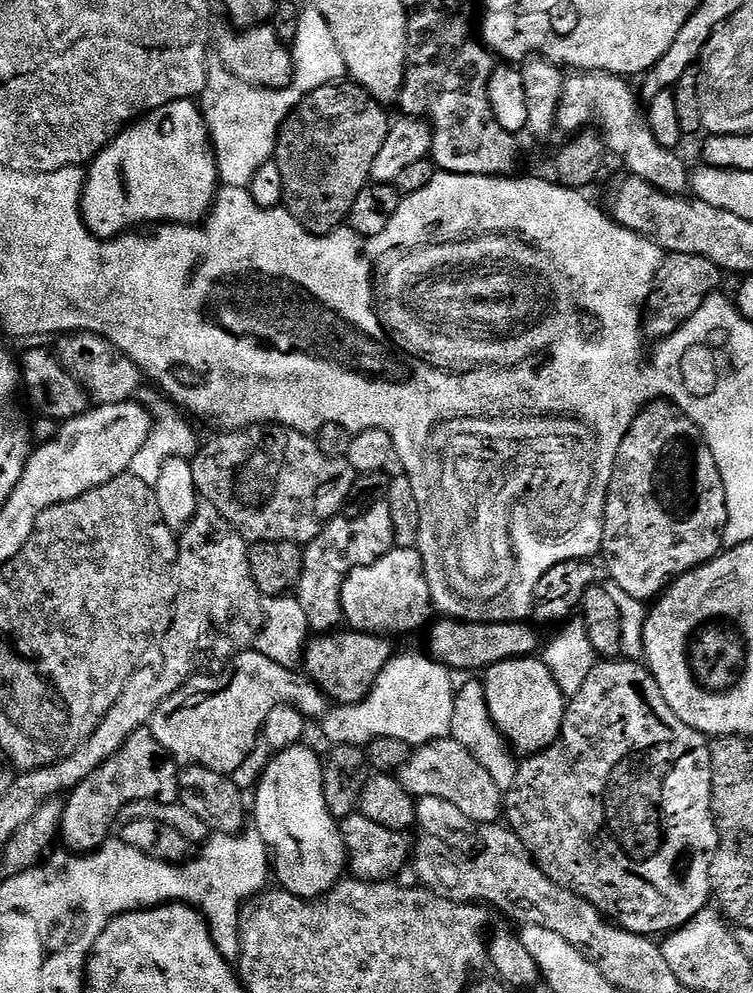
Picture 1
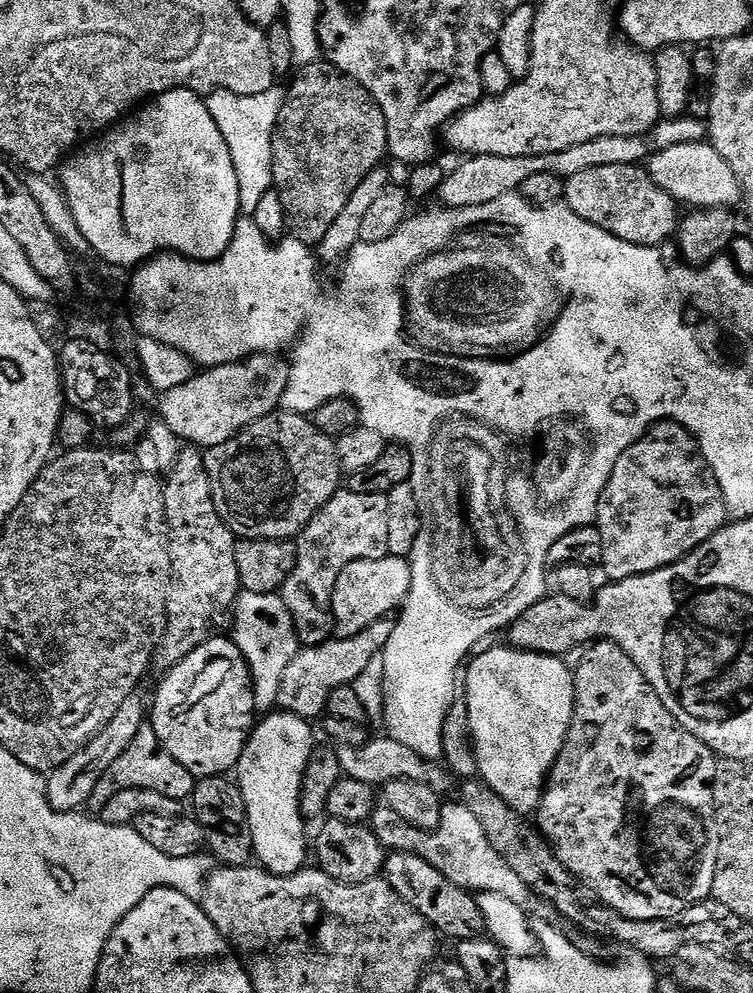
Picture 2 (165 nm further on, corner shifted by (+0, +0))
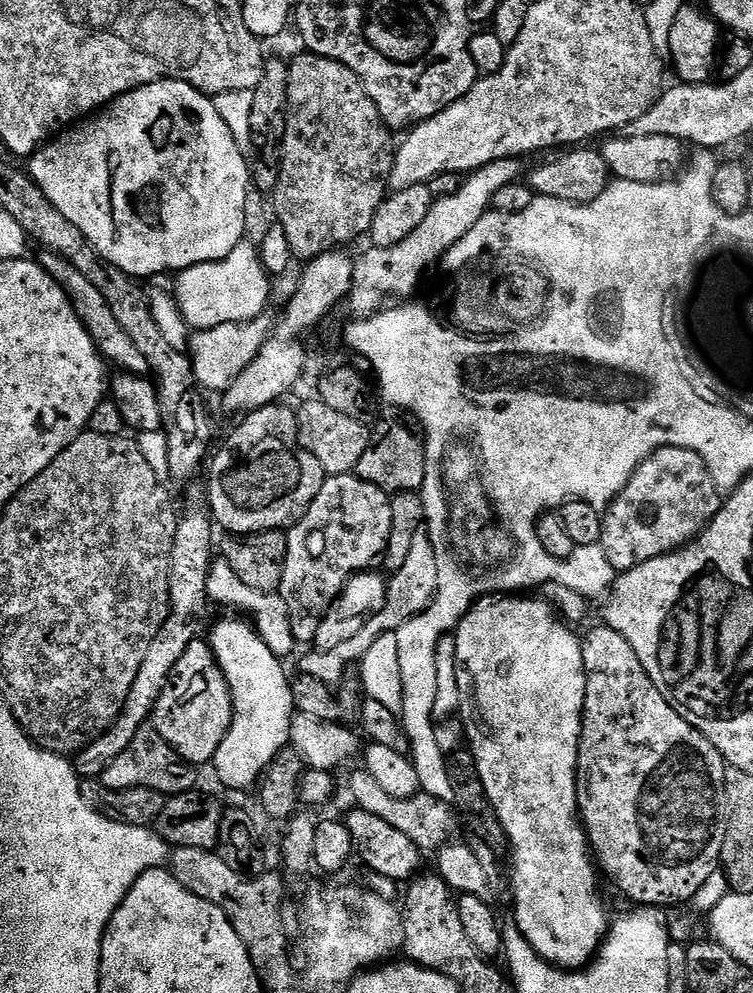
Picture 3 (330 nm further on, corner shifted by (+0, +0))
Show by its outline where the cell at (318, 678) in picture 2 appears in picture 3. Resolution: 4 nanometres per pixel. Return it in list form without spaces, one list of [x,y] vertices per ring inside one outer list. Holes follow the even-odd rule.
[[[422,530],[414,534],[411,549],[406,557],[406,563],[402,565],[402,570],[391,573],[387,581],[388,597],[382,610],[378,610],[378,614],[371,616],[362,626],[362,630],[354,634],[354,638],[346,638],[346,642],[341,642],[330,650],[308,650],[312,652],[306,653],[301,658],[299,671],[310,678],[318,678],[318,682],[326,682],[333,686],[339,685],[349,675],[348,667],[351,664],[352,667],[359,665],[370,646],[381,638],[382,634],[396,633],[407,620],[426,611],[428,605],[436,597],[438,586],[438,562],[434,562],[435,553],[427,531]]]

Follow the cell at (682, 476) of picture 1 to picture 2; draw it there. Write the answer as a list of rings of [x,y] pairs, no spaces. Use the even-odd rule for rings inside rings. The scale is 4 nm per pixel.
[[[660,420],[614,462],[614,470],[600,495],[594,523],[602,534],[602,571],[609,581],[615,582],[662,570],[702,546],[728,519],[724,495],[700,453],[700,443],[682,425]]]

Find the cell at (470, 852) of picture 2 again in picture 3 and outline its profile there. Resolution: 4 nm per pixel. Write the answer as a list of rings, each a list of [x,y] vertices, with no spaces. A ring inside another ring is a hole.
[[[367,770],[359,771],[352,776],[352,796],[356,799],[355,807],[366,810],[370,814],[378,814],[378,818],[390,822],[394,830],[402,830],[402,834],[406,834],[406,838],[410,838],[410,842],[417,844],[421,850],[428,850],[428,848],[439,850],[453,839],[452,827],[455,826],[457,817],[454,815],[452,804],[428,796],[422,791],[410,798],[394,798],[393,795],[386,794],[386,790],[382,790],[382,786],[374,782],[374,778],[370,778]]]

